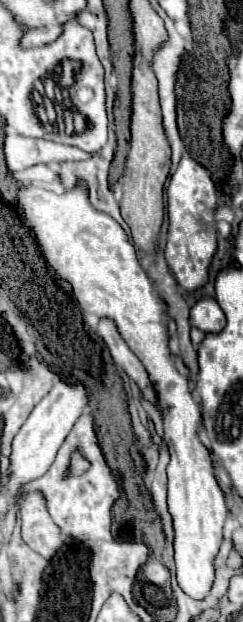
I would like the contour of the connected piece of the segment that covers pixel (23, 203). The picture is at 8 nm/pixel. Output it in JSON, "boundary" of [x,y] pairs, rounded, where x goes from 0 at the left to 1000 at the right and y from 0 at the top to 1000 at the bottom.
{"boundary":[[[317,291],[317,297],[251,314],[210,310],[202,304],[152,301],[152,297],[95,297],[70,307],[70,336],[103,349],[103,359],[119,362],[128,375],[152,384],[152,394],[193,420],[193,426],[267,452],[292,455],[309,481],[325,484],[342,500],[391,503],[399,510],[457,513],[490,539],[514,545],[531,561],[572,574],[572,580],[597,587],[621,613],[646,622],[654,632],[654,651],[671,658],[671,686],[679,686],[679,712],[704,728],[704,744],[687,751],[695,767],[695,825],[712,834],[712,854],[720,854],[720,912],[728,912],[728,937],[794,963],[844,963],[868,953],[877,934],[885,934],[885,895],[901,889],[909,870],[918,870],[918,844],[934,838],[934,812],[918,789],[901,786],[885,767],[877,767],[877,748],[860,738],[860,728],[844,715],[819,706],[819,683],[827,683],[827,658],[802,648],[778,609],[770,603],[745,603],[720,590],[728,571],[712,571],[695,558],[695,542],[671,532],[663,513],[679,506],[679,487],[630,474],[630,455],[605,445],[605,439],[580,432],[564,416],[564,400],[531,387],[523,375],[498,368],[498,362],[449,349],[440,342],[399,339],[362,320],[358,297],[342,291]]]}

